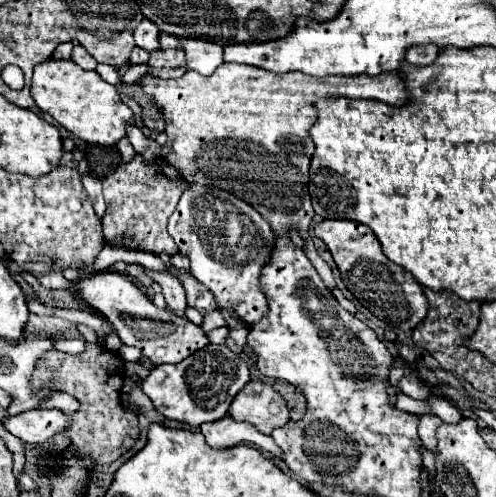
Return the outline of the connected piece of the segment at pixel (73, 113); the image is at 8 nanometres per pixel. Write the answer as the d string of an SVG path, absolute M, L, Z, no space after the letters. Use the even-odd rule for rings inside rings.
M48 60L34 68L32 98L60 126L90 144L114 146L126 136L126 124L134 124L134 112L120 100L118 90L104 82L98 72L86 72L70 60Z

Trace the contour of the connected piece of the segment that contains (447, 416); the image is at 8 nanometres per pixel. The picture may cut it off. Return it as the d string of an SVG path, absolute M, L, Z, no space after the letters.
M430 396L426 402L430 406L430 412L436 414L442 422L454 424L454 422L460 422L462 420L460 410L450 400L446 400L444 396Z

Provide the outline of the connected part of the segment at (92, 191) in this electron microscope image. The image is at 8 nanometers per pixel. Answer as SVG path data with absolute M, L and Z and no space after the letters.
M86 174L86 176L82 176L82 182L84 182L84 188L86 188L92 204L94 204L94 210L96 210L98 218L102 220L106 204L104 204L104 198L102 198L102 184L100 184L100 180L90 176L90 174Z

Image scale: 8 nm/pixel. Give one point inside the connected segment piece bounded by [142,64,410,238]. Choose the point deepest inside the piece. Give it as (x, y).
(246, 130)

